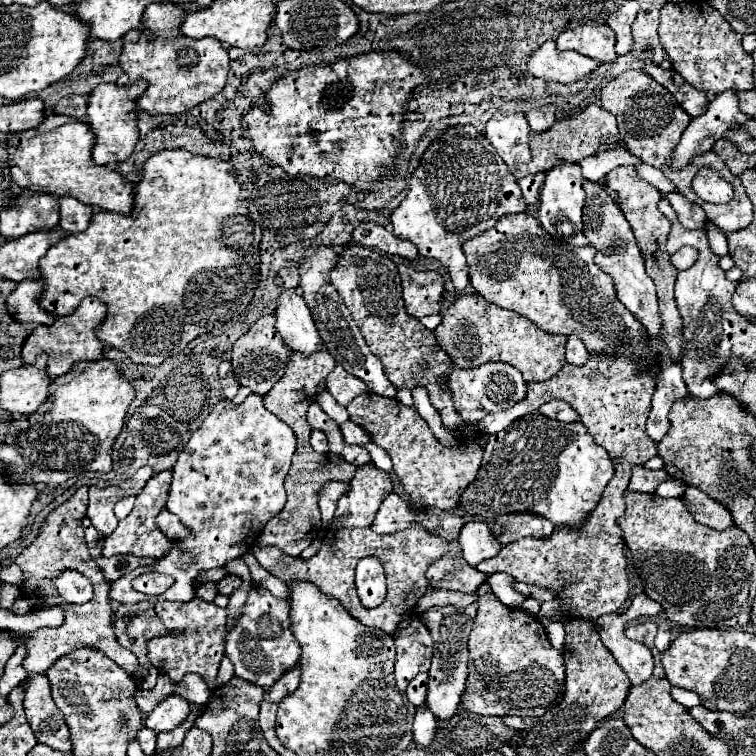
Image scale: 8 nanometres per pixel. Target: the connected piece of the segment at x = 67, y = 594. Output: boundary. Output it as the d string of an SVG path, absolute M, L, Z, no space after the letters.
M73 570L59 572L53 578L53 586L57 588L61 600L67 604L87 602L89 598L93 598L93 586L85 576L81 576L81 572L73 572Z

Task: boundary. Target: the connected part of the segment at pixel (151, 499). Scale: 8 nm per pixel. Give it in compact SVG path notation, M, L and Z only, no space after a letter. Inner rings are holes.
M171 470L165 472L157 472L153 474L145 488L135 496L135 508L131 510L131 514L125 520L119 520L119 526L115 528L113 534L109 534L105 538L105 546L103 546L103 556L117 556L117 554L133 554L133 556L151 556L151 558L161 558L165 556L171 546L173 540L169 540L155 524L155 518L159 516L159 512L165 508L167 502L167 494L169 494L169 484L171 484Z

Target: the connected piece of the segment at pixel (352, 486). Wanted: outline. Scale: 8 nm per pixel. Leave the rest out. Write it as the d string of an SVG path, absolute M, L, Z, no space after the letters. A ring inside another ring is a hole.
M373 462L363 464L355 470L353 480L349 482L349 490L339 498L335 518L323 538L323 546L313 558L301 558L301 556L285 556L279 548L263 546L255 550L255 556L259 564L271 572L273 576L281 578L283 582L291 580L309 580L315 586L319 586L321 592L327 596L333 596L341 600L341 604L347 608L347 612L363 622L365 626L379 628L387 634L393 634L401 618L415 608L417 600L429 590L429 582L425 578L427 568L437 562L445 552L449 552L449 542L441 540L439 536L431 536L429 530L425 530L421 524L413 524L407 530L394 534L377 534L371 530L373 518L377 514L379 504L393 492L393 482L389 472L379 470ZM363 556L377 556L385 568L387 576L387 598L377 608L365 608L355 592L355 566L357 560Z

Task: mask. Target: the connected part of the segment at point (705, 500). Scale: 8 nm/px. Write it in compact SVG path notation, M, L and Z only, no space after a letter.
M689 486L683 494L683 502L699 524L711 526L715 530L723 530L733 524L733 516L729 516L729 510L723 504L717 504L717 500L713 500L711 496L705 496L701 488Z

